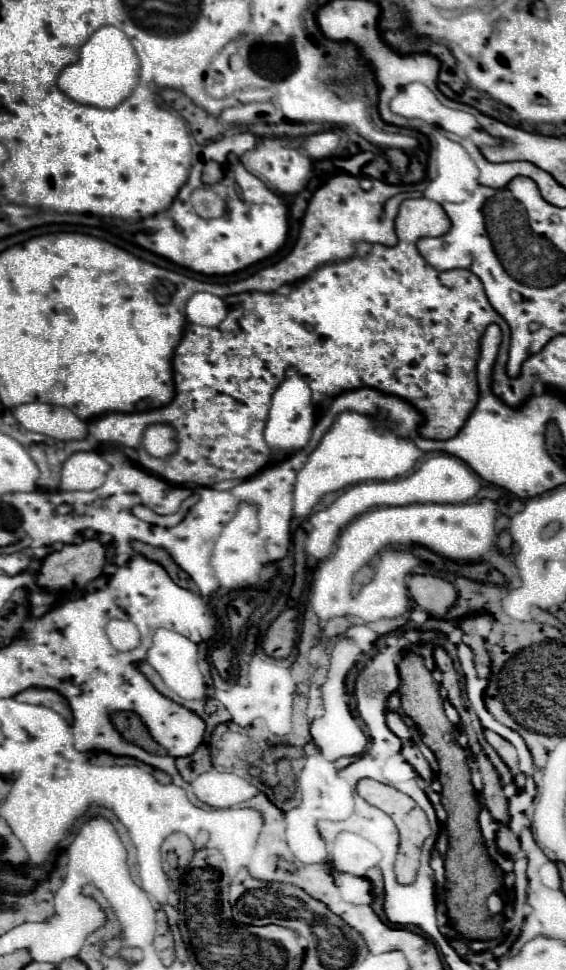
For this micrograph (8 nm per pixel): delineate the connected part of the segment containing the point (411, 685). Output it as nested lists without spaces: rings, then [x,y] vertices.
[[[408,651],[402,661],[398,663],[400,671],[400,681],[402,685],[398,687],[400,699],[402,699],[402,709],[406,715],[414,719],[418,725],[418,731],[422,735],[424,745],[436,755],[440,763],[438,771],[438,781],[442,783],[442,805],[448,811],[448,853],[446,853],[446,907],[448,915],[456,921],[456,929],[460,931],[462,937],[468,939],[494,939],[500,937],[502,933],[502,915],[492,915],[488,911],[486,899],[492,891],[502,889],[502,869],[490,859],[486,843],[482,839],[480,823],[478,823],[478,813],[480,813],[480,803],[478,803],[478,793],[470,781],[470,767],[468,767],[468,755],[456,741],[456,727],[450,723],[450,719],[444,715],[442,707],[442,697],[440,697],[440,685],[432,679],[432,671],[426,667],[424,657]]]

